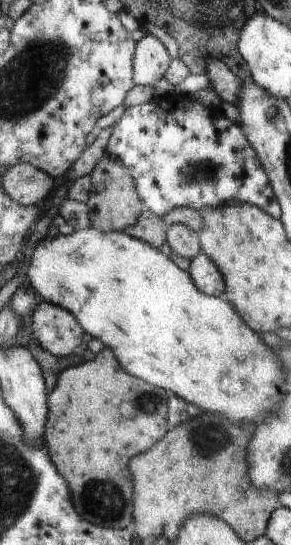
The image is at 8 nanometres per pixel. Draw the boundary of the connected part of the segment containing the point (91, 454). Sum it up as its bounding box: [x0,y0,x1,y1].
[44,348,174,529]

